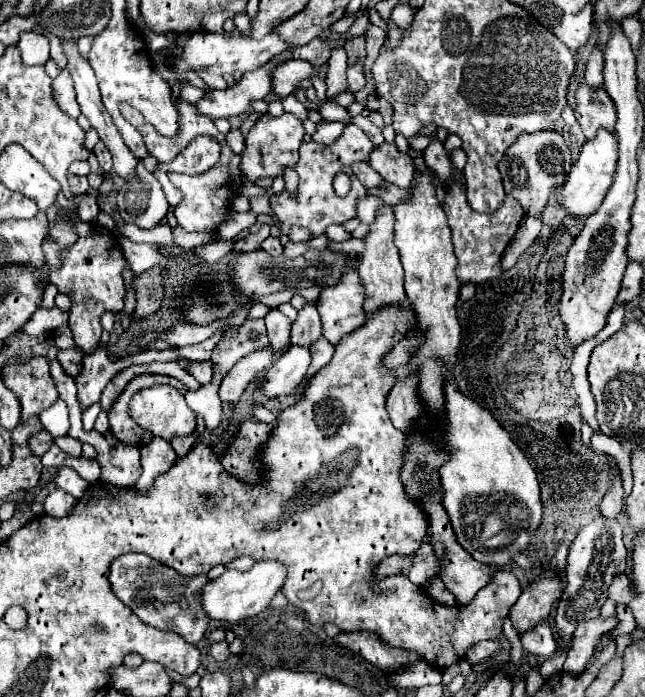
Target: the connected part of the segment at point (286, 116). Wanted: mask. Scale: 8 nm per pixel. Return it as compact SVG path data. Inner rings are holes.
M285 112L279 117L263 114L255 126L251 128L249 136L245 138L245 150L241 152L241 168L247 180L259 178L277 178L283 176L283 168L295 166L299 160L299 144L305 136L303 124L297 116Z

